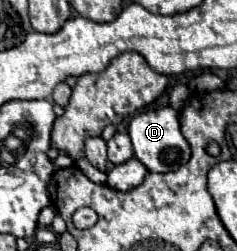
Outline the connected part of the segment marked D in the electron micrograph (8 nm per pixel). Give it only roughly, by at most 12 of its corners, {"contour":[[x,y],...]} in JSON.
{"contour":[[172,106],[130,120],[134,156],[150,172],[190,160]]}

